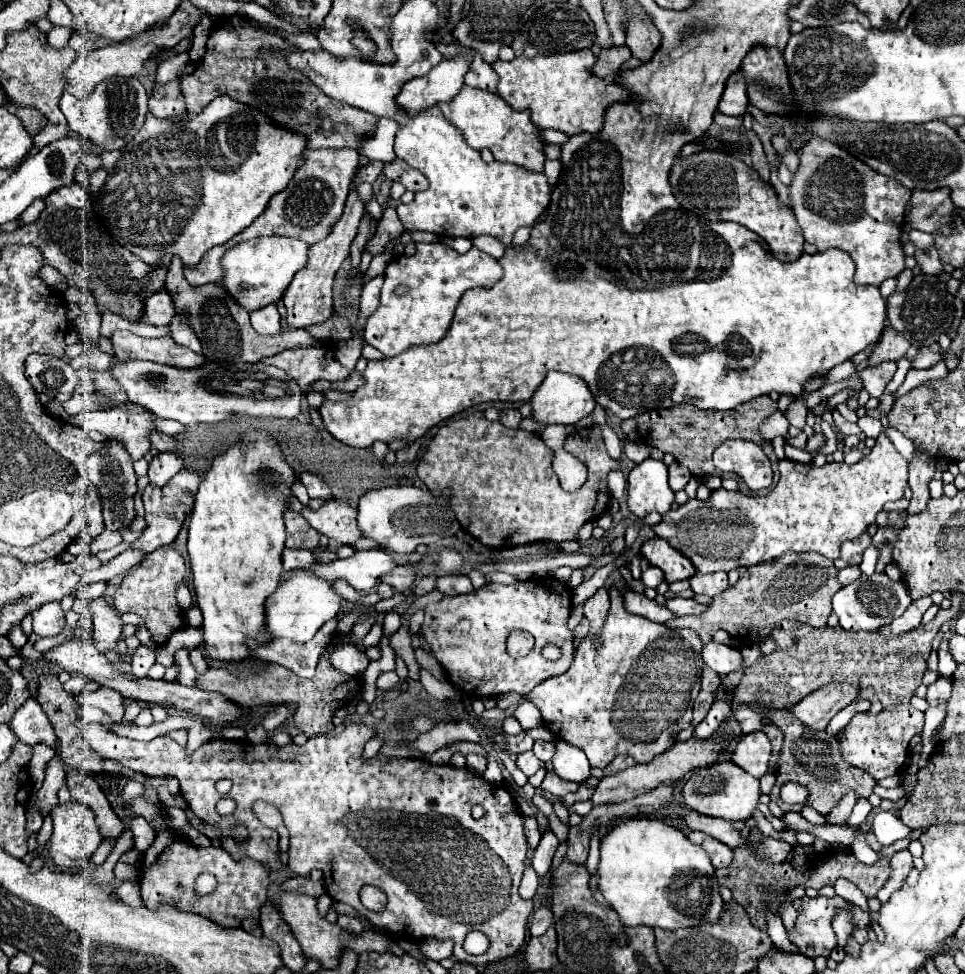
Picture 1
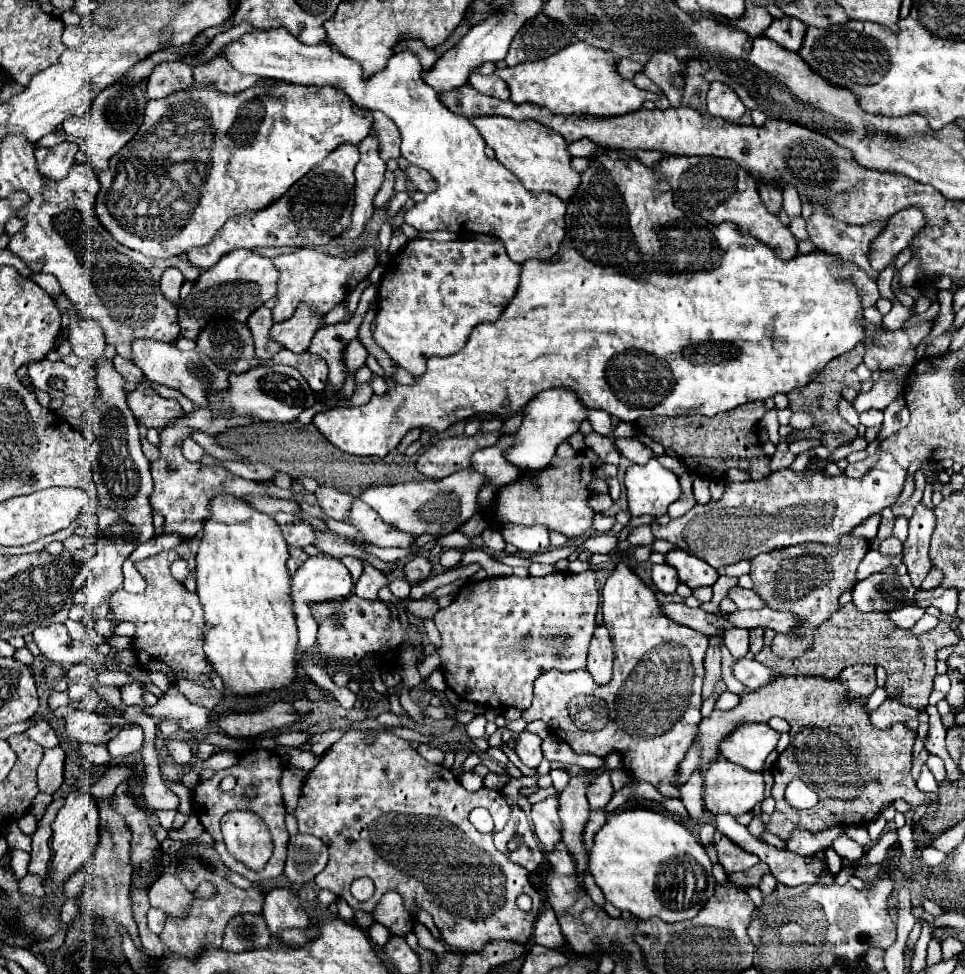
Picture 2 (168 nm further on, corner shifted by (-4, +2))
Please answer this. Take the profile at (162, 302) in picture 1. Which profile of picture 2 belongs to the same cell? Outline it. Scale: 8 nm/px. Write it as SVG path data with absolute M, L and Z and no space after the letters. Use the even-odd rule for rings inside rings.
M168 268L160 278L160 290L162 290L164 298L170 302L178 302L182 282L184 282L182 272L178 268Z

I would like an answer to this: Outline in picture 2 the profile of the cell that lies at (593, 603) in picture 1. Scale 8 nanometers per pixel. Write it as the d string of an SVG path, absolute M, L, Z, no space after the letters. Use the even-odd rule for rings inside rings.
M600 624L590 640L588 666L586 666L590 670L590 674L594 676L594 682L598 682L600 686L610 682L612 660L614 660L614 650L612 650L610 634L608 634L608 628L604 624Z

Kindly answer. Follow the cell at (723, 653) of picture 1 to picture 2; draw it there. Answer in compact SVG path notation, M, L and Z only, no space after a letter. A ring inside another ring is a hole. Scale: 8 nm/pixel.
M754 658L736 660L732 664L732 672L748 690L758 690L768 682L772 682L772 670Z

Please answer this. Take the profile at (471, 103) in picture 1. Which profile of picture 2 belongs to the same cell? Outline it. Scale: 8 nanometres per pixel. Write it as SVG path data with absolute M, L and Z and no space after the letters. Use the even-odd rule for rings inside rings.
M474 116L470 122L482 134L486 146L496 152L496 160L514 172L528 190L550 192L568 202L580 184L580 174L570 168L566 140L536 120L510 120L506 116Z

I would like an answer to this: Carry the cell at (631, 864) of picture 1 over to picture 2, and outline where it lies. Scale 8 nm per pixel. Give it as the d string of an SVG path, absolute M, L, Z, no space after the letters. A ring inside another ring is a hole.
M646 808L622 810L608 818L594 836L590 872L608 902L640 920L654 916L664 922L690 920L716 890L704 846L676 820Z

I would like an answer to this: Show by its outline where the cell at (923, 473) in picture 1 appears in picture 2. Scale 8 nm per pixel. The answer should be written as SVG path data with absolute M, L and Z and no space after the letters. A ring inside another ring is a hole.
M920 502L914 508L914 516L910 518L910 530L902 552L902 562L908 566L908 576L912 578L912 584L916 588L920 588L922 580L930 570L928 546L930 546L930 534L934 532L934 526L936 526L934 512Z

